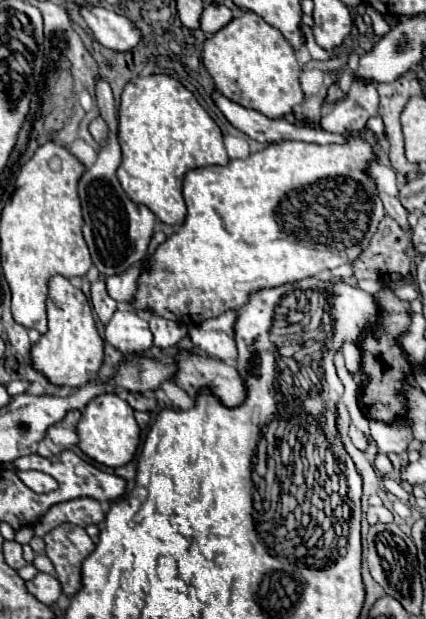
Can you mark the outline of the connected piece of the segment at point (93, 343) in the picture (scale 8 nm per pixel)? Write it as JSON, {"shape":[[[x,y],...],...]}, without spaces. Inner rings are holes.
{"shape":[[[61,275],[49,281],[49,331],[31,347],[31,355],[33,365],[45,373],[53,385],[67,385],[73,389],[93,381],[103,365],[103,339],[97,333],[91,305],[83,291]]]}

